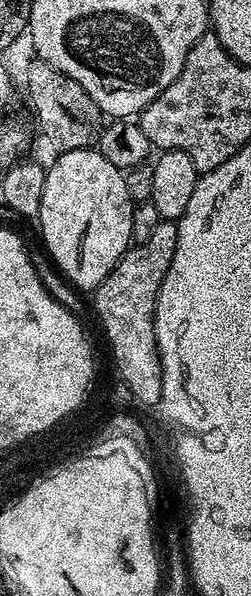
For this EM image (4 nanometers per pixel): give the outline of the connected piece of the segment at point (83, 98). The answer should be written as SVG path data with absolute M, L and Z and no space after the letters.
M37 57L29 65L28 76L24 83L26 94L30 97L30 106L38 117L38 126L42 134L55 146L55 151L88 150L97 143L104 125L104 115L98 109L92 96L72 80L64 76L60 68L52 68L43 58Z

